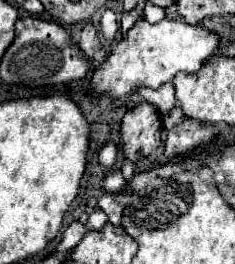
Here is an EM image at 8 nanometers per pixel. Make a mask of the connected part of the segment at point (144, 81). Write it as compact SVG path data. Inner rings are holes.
M146 20L136 22L124 36L114 44L114 50L106 54L106 60L94 70L88 92L94 96L110 94L114 98L136 94L140 88L160 88L170 82L176 72L194 72L206 58L214 54L218 38L204 26L192 26L180 20L162 20L148 24Z

